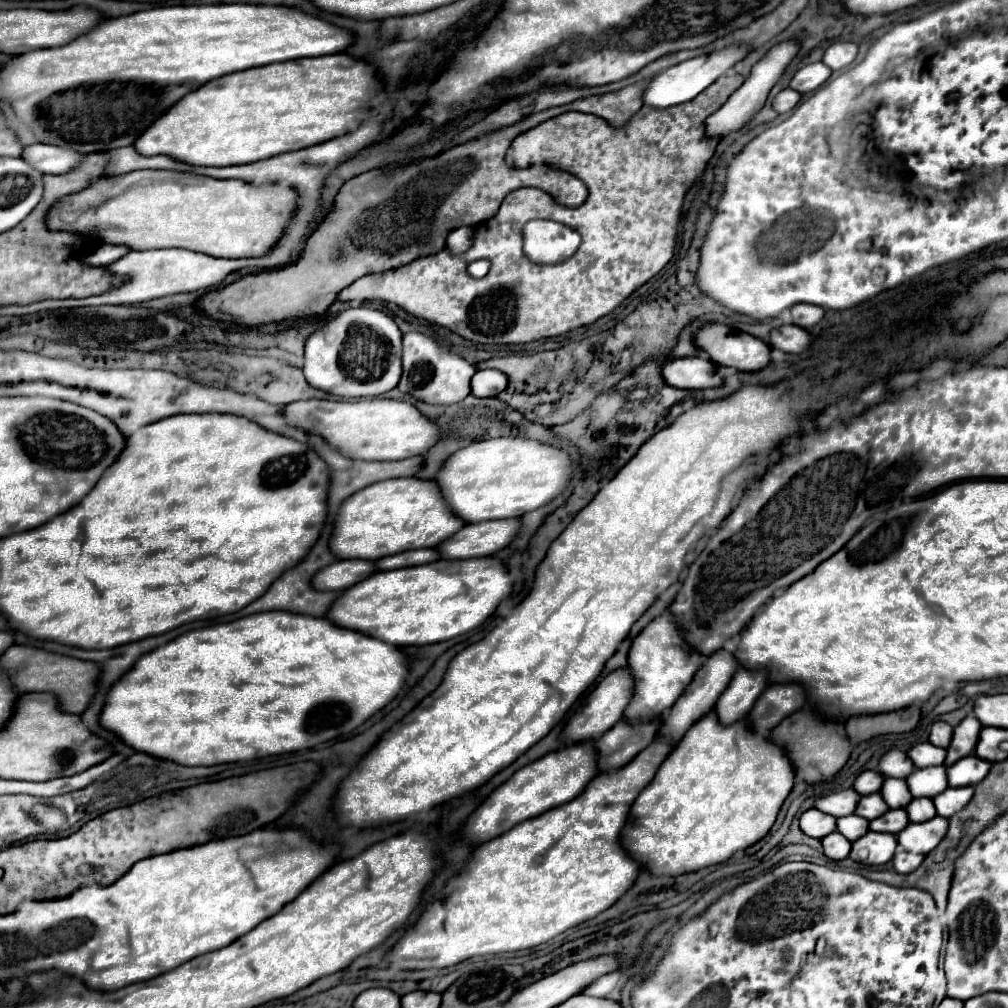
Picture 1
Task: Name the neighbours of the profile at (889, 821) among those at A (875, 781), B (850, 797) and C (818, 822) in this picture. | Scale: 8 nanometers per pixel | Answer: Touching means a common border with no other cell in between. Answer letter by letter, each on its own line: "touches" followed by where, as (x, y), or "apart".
A: apart
B: apart
C: apart

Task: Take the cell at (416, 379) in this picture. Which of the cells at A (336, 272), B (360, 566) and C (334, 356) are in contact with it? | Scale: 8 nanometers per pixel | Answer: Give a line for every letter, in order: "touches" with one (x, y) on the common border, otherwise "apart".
A: apart
B: apart
C: touches (401, 361)

